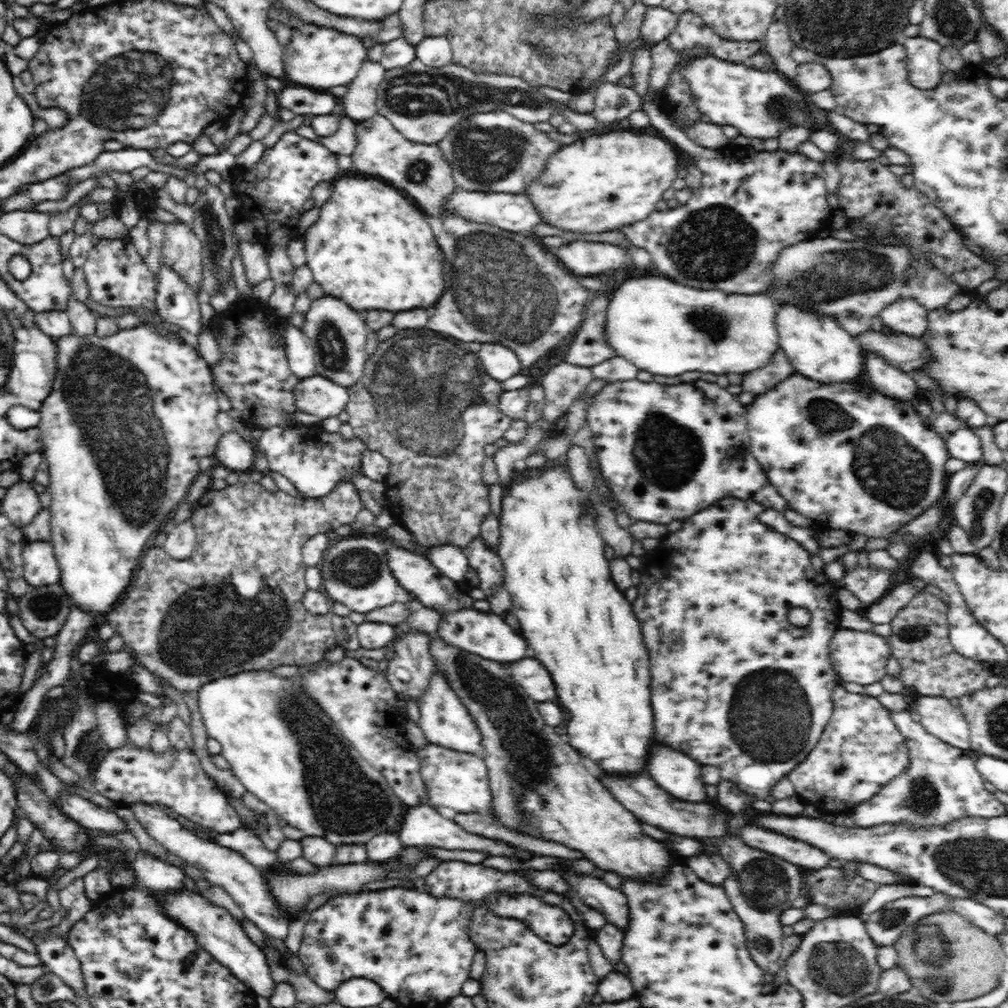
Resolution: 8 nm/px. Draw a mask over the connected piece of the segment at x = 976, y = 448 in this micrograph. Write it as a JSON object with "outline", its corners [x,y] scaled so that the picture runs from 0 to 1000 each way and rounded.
{"outline":[[[955,423],[939,433],[939,445],[944,454],[960,460],[973,458],[975,446],[970,432],[962,425]]]}

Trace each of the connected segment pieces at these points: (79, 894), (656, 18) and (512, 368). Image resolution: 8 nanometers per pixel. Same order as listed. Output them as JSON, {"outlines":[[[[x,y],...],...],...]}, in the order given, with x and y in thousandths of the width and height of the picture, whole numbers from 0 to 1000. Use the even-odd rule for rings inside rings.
{"outlines":[[[[77,870],[71,874],[71,877],[67,876],[67,883],[62,883],[58,885],[60,897],[66,902],[66,910],[63,912],[57,919],[60,924],[60,928],[63,933],[66,933],[66,927],[69,920],[79,913],[89,903],[91,896],[85,893],[84,877],[82,876],[82,870]]],[[[657,5],[642,7],[635,27],[635,36],[640,40],[640,44],[648,45],[659,40],[669,30],[673,21],[674,15],[661,10]]],[[[496,340],[476,343],[478,343],[474,348],[476,363],[487,376],[500,379],[519,365],[514,363],[515,357],[510,348],[502,343],[496,343]]]]}

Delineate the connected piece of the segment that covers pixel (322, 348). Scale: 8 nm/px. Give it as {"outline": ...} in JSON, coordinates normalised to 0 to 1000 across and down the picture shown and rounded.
{"outline":[[[327,293],[310,299],[303,312],[301,329],[312,345],[314,371],[343,385],[348,384],[360,372],[365,351],[363,337],[366,329],[359,310],[339,297]]]}

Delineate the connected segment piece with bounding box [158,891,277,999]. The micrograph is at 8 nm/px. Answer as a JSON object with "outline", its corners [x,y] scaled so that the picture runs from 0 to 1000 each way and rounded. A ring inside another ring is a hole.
{"outline":[[[169,885],[168,888],[159,889],[159,904],[171,910],[177,917],[183,918],[196,936],[207,944],[220,957],[224,957],[233,969],[236,969],[245,979],[250,981],[255,988],[268,990],[274,982],[275,976],[268,967],[265,946],[244,928],[239,918],[226,906],[217,901],[196,886]]]}

